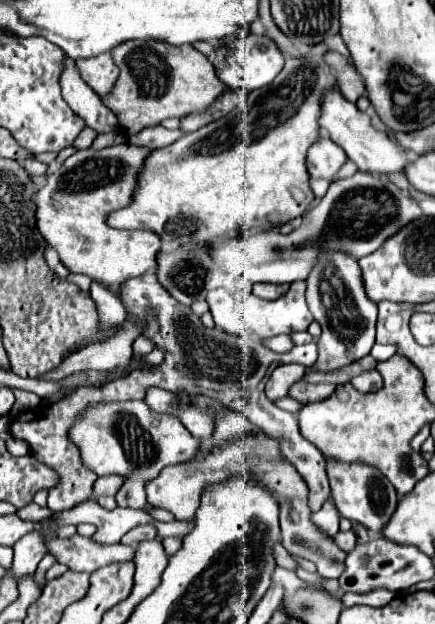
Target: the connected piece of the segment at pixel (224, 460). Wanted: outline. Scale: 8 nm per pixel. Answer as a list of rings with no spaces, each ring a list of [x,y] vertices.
[[[245,437],[239,439],[235,443],[229,443],[213,453],[209,453],[205,459],[197,461],[197,463],[179,463],[165,467],[159,477],[151,479],[151,483],[147,483],[147,501],[153,507],[161,507],[161,509],[169,509],[177,519],[193,519],[197,507],[199,507],[199,497],[201,497],[201,489],[205,483],[217,483],[217,481],[225,481],[229,479],[233,473],[245,473],[249,477],[257,477],[261,479],[265,485],[269,485],[269,489],[275,493],[275,497],[281,503],[281,535],[283,535],[283,547],[293,553],[293,555],[301,555],[309,561],[315,563],[317,571],[321,577],[329,577],[329,579],[337,579],[345,565],[345,557],[347,553],[341,551],[331,539],[327,539],[309,519],[311,511],[307,507],[307,485],[301,479],[301,475],[295,471],[295,467],[291,463],[281,463],[279,461],[279,443],[275,443],[269,437]]]

